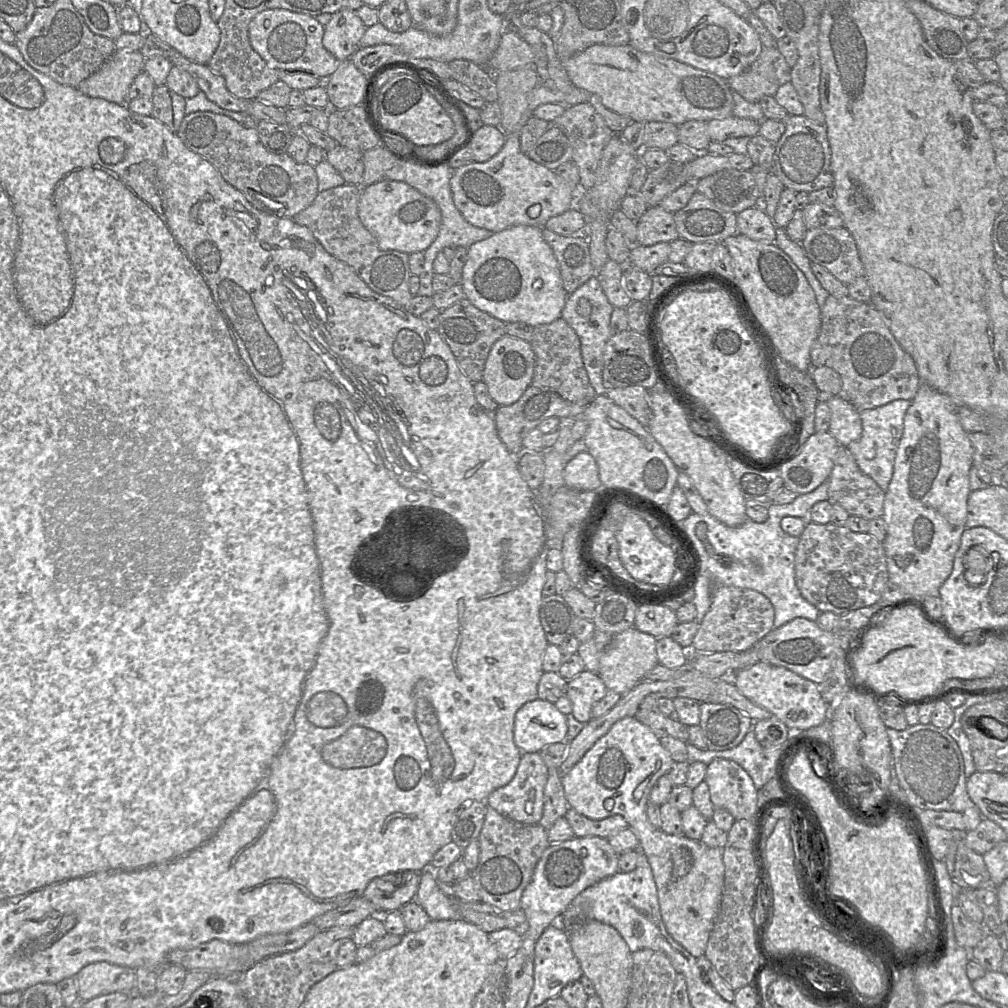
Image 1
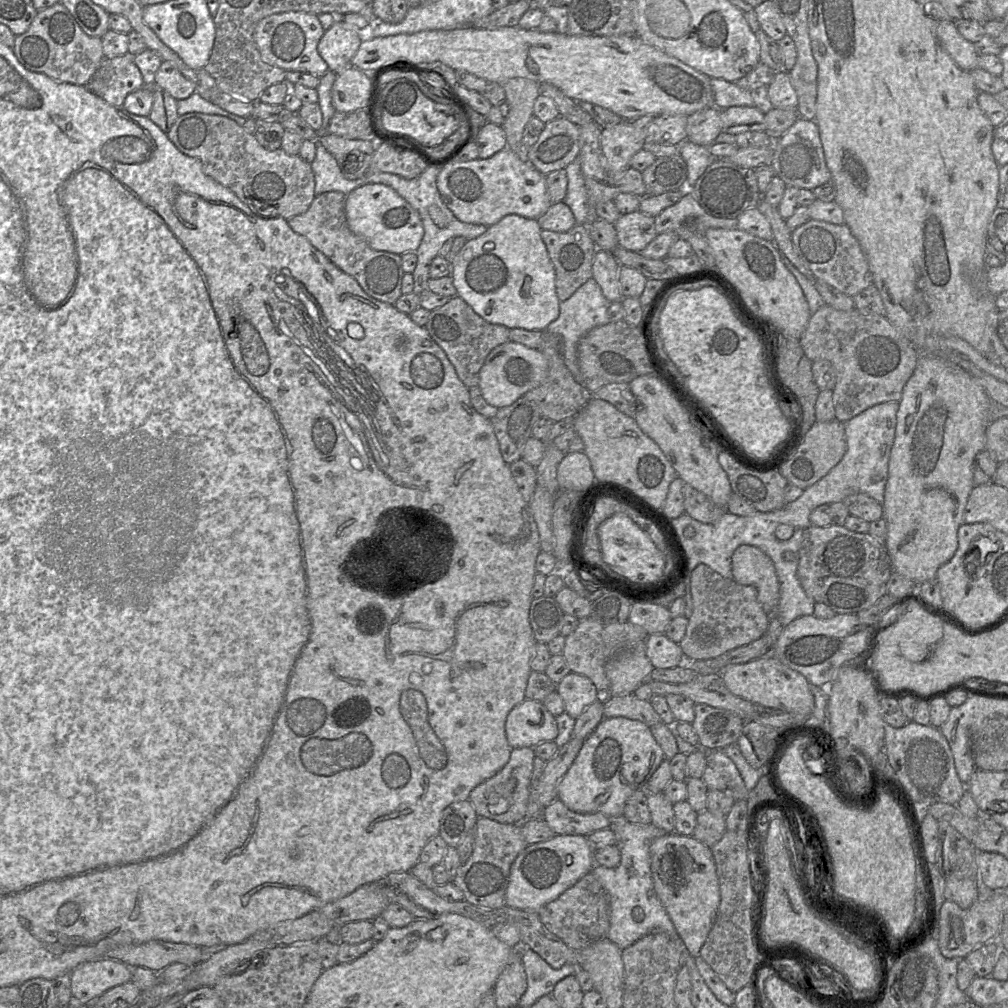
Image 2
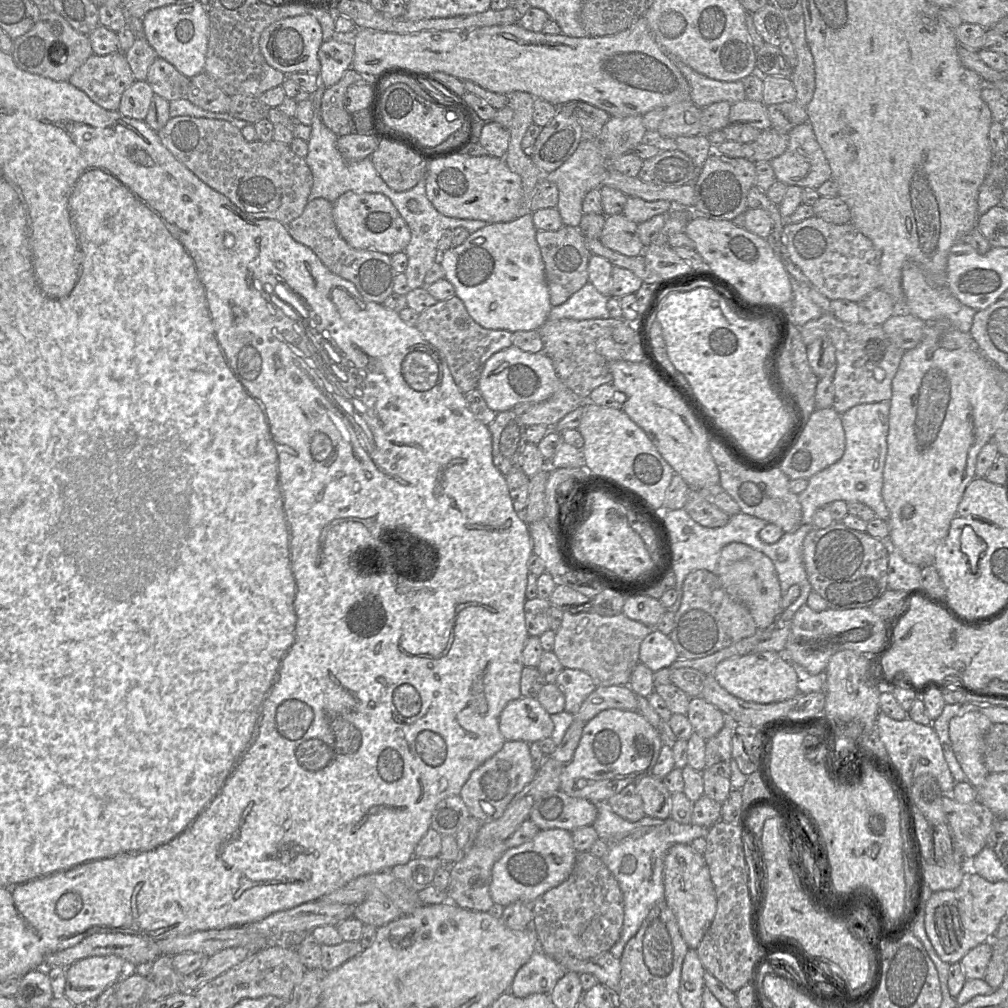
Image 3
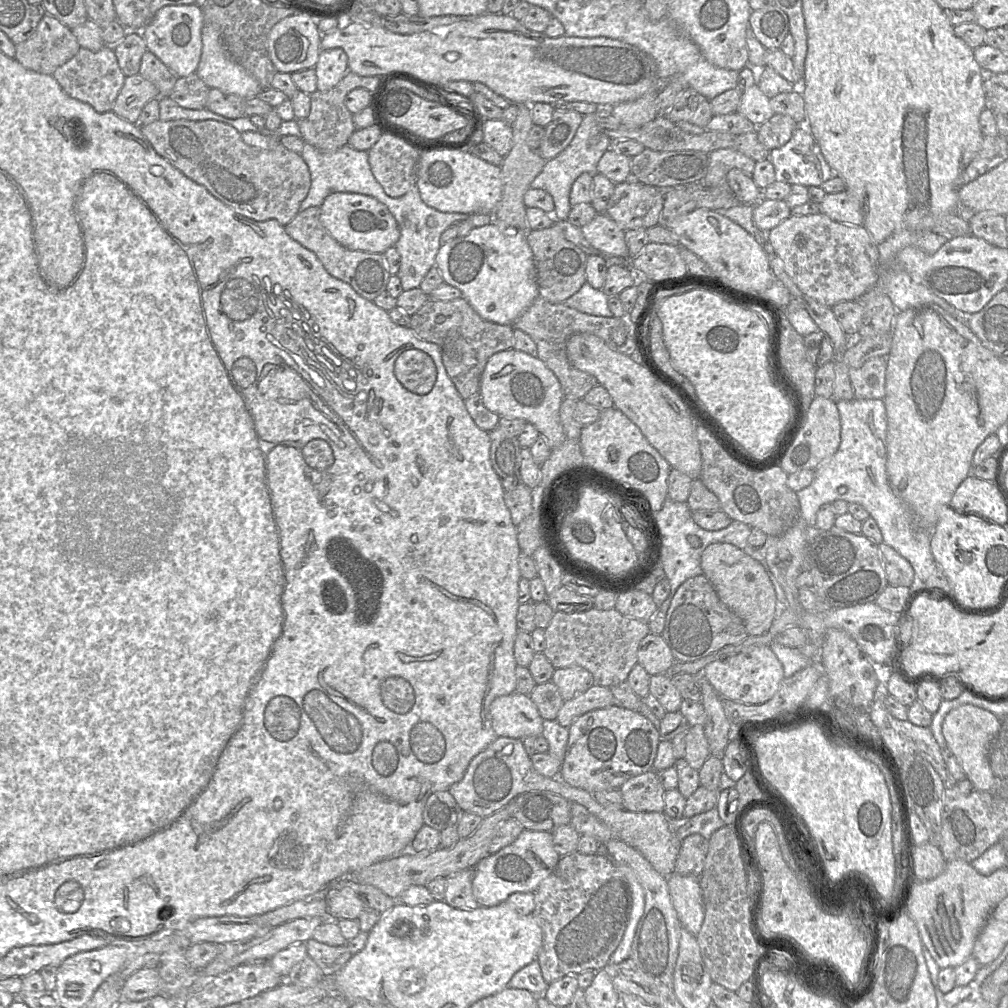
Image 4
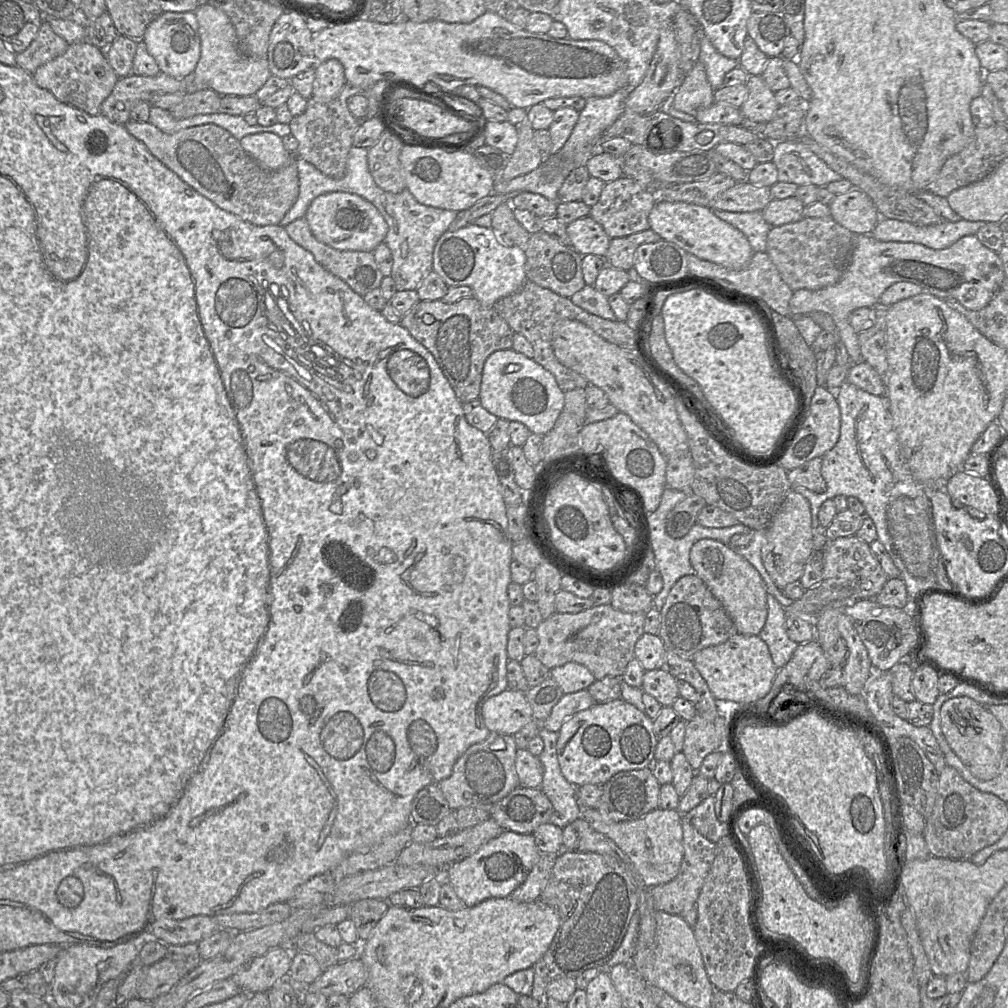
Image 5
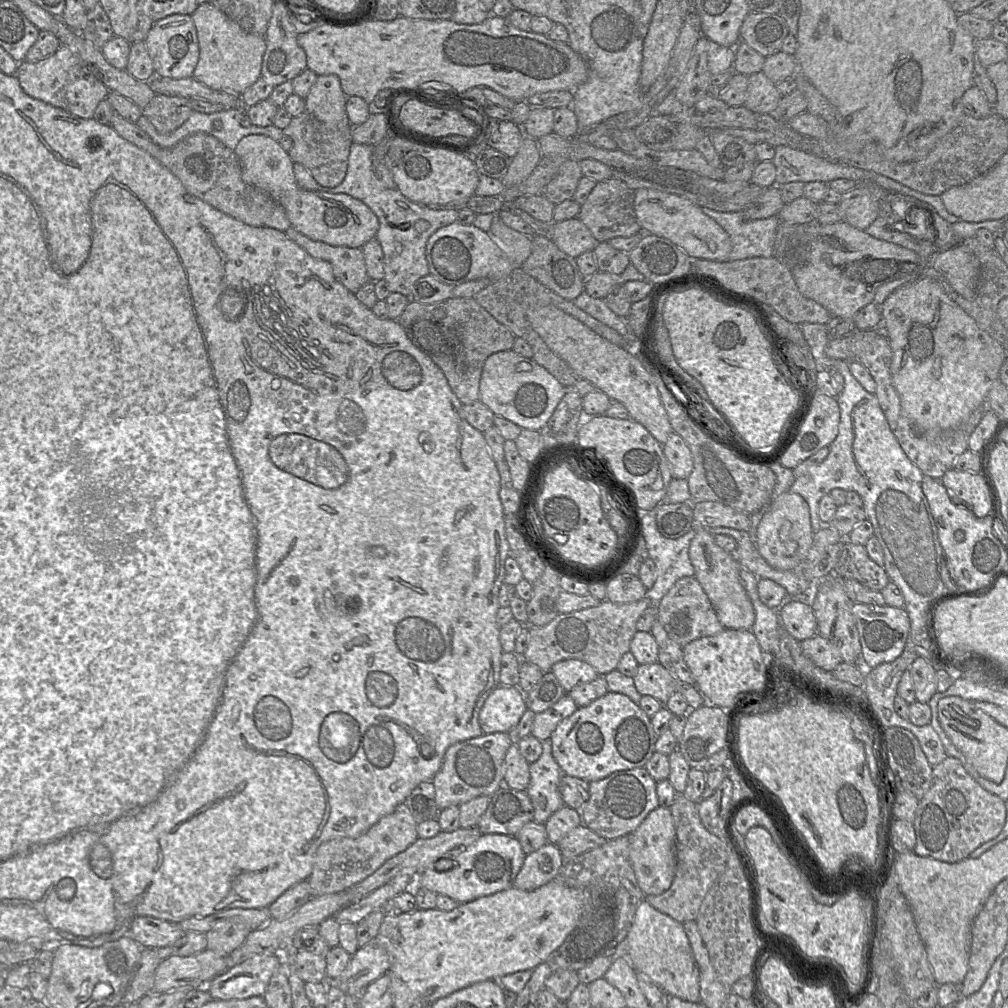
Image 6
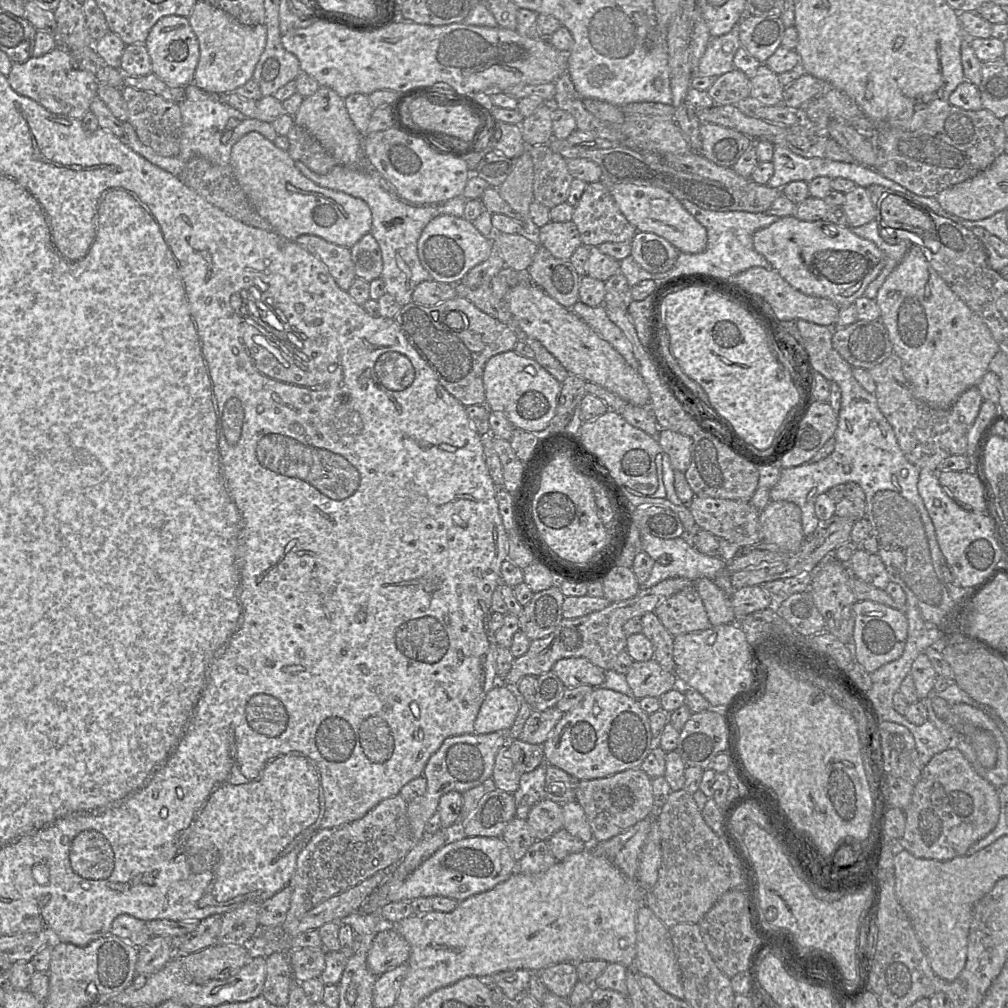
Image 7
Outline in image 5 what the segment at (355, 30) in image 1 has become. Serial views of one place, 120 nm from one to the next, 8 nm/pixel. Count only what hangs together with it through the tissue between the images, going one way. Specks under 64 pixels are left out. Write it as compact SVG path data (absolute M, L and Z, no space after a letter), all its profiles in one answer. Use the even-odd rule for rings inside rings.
M337 59L316 63L312 97L320 103L328 103L337 97L347 83L344 68Z

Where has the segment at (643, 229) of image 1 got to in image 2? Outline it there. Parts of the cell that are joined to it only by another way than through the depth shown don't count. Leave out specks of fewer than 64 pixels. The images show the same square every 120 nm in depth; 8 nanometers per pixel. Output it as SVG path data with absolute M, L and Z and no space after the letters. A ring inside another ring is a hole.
M640 211L621 215L613 225L618 247L632 252L639 253L658 235L654 217Z

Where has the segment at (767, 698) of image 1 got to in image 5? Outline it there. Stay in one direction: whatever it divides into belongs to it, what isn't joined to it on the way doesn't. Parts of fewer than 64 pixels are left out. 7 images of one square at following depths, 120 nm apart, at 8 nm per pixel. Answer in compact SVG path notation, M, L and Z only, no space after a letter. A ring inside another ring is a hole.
M736 633L724 643L699 650L691 660L715 698L729 705L753 704L765 697L778 672L767 644L758 635Z

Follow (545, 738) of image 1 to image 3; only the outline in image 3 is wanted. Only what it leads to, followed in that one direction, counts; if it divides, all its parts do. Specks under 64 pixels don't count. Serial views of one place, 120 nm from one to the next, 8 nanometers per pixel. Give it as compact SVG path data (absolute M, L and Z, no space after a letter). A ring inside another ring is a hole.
M520 697L510 701L502 710L499 717L499 730L506 741L538 742L549 738L554 729L550 715L545 711L536 698Z

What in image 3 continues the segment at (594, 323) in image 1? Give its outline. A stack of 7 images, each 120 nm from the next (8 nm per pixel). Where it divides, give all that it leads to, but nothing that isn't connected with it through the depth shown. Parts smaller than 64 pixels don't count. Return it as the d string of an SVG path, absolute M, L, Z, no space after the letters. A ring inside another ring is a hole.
M589 281L561 305L552 307L549 320L560 319L607 319L608 297L601 294Z

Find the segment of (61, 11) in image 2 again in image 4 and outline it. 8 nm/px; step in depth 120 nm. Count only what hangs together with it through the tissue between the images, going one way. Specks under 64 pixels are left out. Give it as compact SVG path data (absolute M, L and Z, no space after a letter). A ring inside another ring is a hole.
M45 14L33 35L15 45L15 60L29 70L52 75L80 49L70 28Z

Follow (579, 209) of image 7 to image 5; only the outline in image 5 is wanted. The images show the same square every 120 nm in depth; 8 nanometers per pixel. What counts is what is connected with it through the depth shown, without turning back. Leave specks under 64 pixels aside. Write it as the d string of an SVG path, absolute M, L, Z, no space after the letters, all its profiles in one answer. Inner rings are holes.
M620 177L605 183L598 202L590 208L589 216L602 226L609 238L628 237L649 229L649 214L657 201L657 195L637 181Z

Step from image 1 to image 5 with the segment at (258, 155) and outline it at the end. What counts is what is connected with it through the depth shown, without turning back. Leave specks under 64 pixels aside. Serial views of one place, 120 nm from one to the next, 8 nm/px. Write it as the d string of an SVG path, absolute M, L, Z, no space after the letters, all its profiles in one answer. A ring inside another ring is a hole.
M128 121L124 124L126 130L138 141L142 142L148 151L160 160L166 167L172 170L175 174L177 174L185 183L187 183L190 187L192 187L195 191L203 195L204 197L208 198L218 207L228 212L231 212L241 219L248 221L255 225L277 225L281 222L285 214L289 211L289 209L294 205L296 202L298 195L299 195L299 177L298 177L298 169L296 166L295 156L292 156L292 159L289 163L277 170L268 170L263 168L259 165L259 163L250 156L240 145L239 140L237 140L230 132L225 130L224 128L217 126L215 124L203 124L192 126L186 129L182 129L175 133L164 133L154 125L149 122L136 122L136 121Z

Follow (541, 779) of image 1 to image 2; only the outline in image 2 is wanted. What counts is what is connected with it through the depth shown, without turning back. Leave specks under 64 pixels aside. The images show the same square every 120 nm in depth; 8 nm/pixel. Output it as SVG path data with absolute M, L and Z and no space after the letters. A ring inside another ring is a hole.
M534 747L513 748L507 764L471 791L468 800L479 817L505 824L521 824L526 820L535 757Z

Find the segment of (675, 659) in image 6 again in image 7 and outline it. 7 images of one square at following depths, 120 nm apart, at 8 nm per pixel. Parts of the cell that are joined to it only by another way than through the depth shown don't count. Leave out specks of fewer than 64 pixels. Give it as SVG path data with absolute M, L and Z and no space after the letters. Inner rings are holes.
M648 612L641 617L642 632L651 642L654 650L653 659L666 671L675 673L673 659L674 637L667 631L654 612Z

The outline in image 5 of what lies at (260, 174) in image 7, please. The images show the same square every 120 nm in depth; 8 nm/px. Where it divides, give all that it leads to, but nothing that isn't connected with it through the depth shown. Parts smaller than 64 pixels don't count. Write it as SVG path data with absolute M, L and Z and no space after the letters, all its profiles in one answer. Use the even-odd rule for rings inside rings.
M271 132L249 134L239 142L260 166L268 170L277 170L286 166L293 156L285 149L282 137ZM328 192L310 203L305 218L315 238L337 250L373 250L386 237L388 225L379 210L359 195L348 192Z

